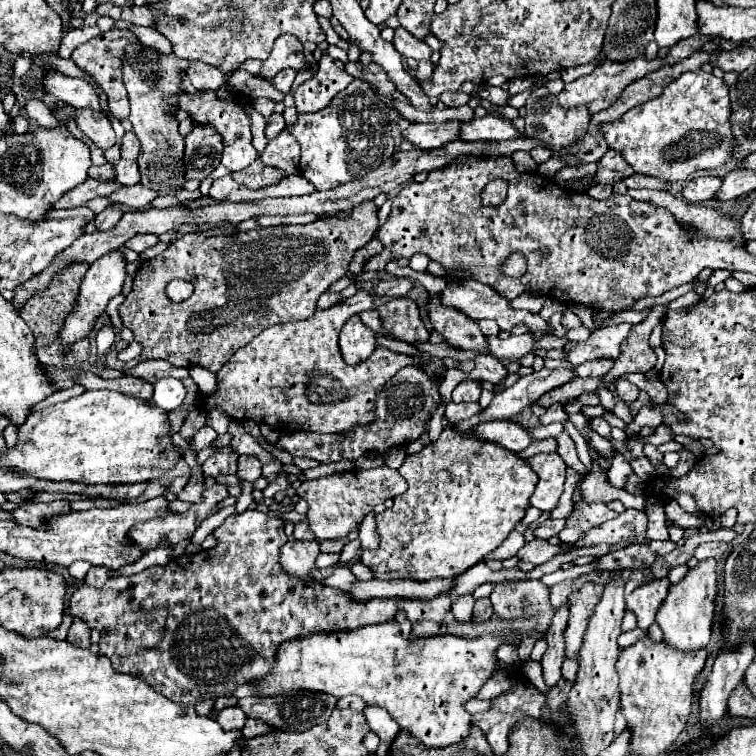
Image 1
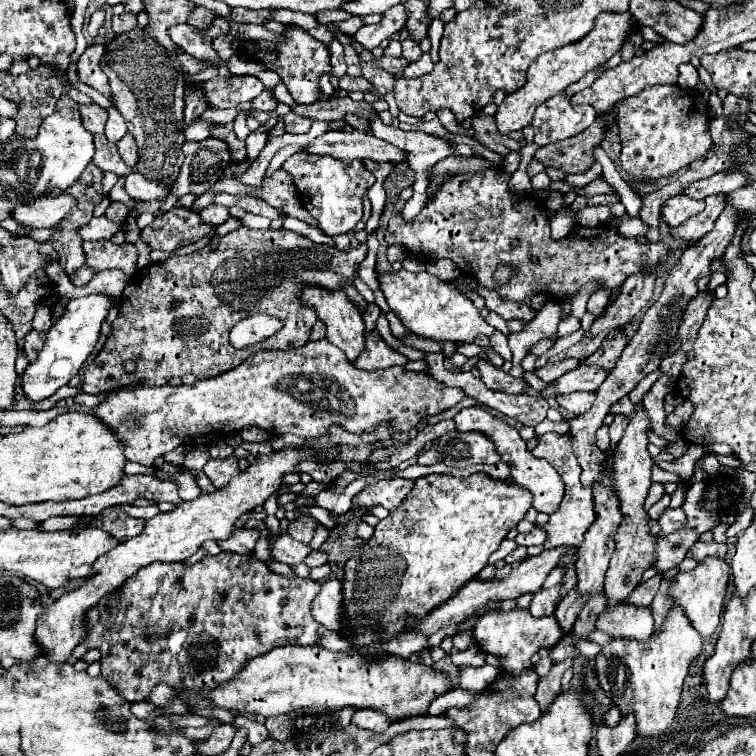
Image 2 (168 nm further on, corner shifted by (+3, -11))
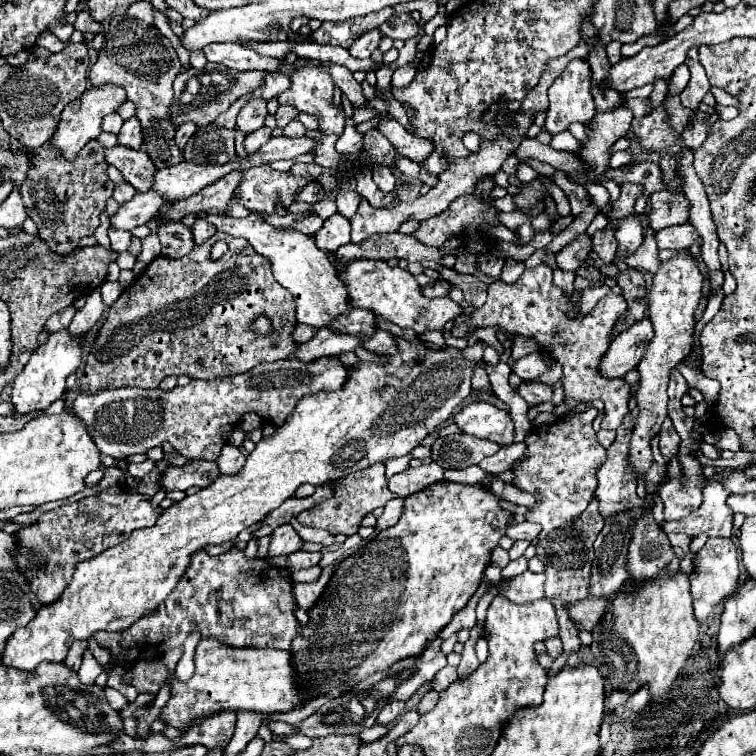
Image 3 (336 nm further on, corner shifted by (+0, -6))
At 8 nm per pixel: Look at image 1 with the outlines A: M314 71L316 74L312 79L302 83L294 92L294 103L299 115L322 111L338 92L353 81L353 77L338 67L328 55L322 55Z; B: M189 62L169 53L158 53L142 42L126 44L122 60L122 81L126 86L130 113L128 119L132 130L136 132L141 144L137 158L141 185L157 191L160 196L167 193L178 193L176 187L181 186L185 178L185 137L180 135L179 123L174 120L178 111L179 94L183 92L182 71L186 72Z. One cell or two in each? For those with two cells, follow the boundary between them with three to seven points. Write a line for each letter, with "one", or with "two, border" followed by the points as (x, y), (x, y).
A: one
B: one

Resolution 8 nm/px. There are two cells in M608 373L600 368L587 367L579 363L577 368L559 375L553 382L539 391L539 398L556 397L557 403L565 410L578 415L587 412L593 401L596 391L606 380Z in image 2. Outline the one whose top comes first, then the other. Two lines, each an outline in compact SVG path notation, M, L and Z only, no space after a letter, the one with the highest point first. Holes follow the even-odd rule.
M579 363L577 368L559 375L553 382L548 382L547 386L538 392L539 398L545 399L579 391L597 391L607 376L608 373L600 368L587 367Z
M596 391L571 392L567 395L556 396L557 403L565 410L578 415L587 412L593 401L595 401Z

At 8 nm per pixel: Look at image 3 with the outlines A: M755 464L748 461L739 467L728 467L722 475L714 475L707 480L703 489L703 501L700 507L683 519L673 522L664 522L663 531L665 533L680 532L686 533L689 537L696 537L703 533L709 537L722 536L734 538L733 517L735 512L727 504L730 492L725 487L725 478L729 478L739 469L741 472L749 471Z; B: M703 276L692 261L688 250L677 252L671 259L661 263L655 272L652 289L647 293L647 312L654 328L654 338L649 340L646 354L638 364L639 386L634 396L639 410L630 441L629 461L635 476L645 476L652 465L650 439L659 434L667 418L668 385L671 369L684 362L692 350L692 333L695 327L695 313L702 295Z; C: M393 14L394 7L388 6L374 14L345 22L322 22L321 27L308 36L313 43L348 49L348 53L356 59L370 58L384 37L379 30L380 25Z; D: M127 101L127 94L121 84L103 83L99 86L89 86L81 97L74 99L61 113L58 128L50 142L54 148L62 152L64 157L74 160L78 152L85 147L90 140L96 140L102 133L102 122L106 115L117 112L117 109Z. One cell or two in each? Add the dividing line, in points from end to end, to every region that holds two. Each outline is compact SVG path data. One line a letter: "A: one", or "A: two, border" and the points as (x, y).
A: one
B: one
C: two, border (378, 29), (373, 28), (364, 32), (348, 49)
D: one

